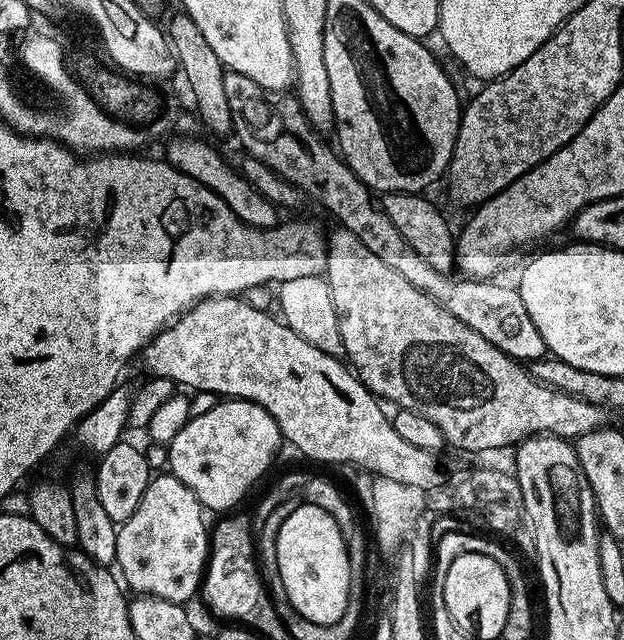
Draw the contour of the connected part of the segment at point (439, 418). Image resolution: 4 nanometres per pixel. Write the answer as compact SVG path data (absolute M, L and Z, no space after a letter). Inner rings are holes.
M341 225L335 228L326 240L324 278L332 293L332 305L336 305L345 358L375 397L391 399L395 408L428 417L428 421L440 429L443 440L462 451L494 451L497 447L506 447L509 443L517 445L531 435L543 433L576 441L584 433L607 426L607 408L537 383L519 360L484 341L480 333L468 329L464 321L452 317L448 309L420 293L416 285L408 285L396 269L370 252L356 233Z

